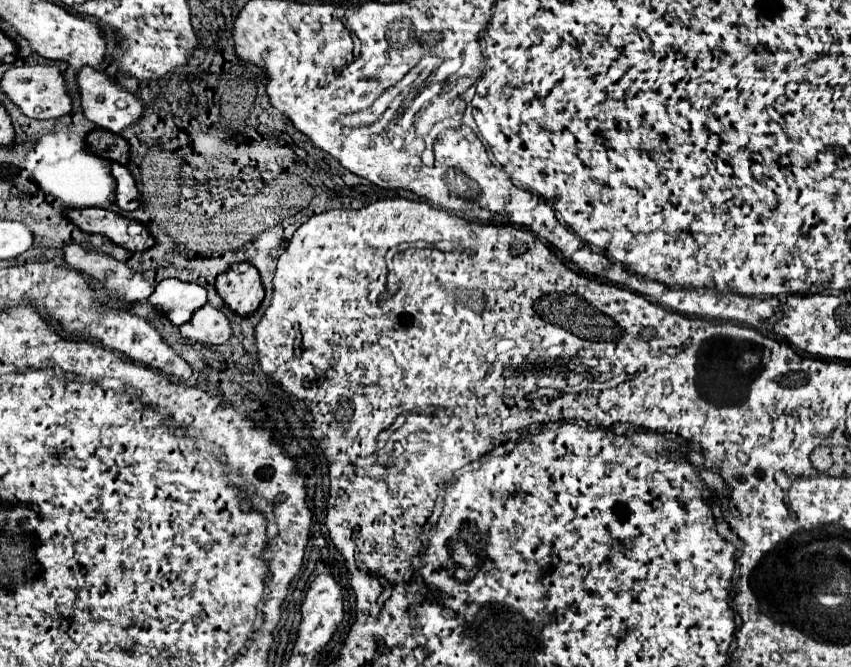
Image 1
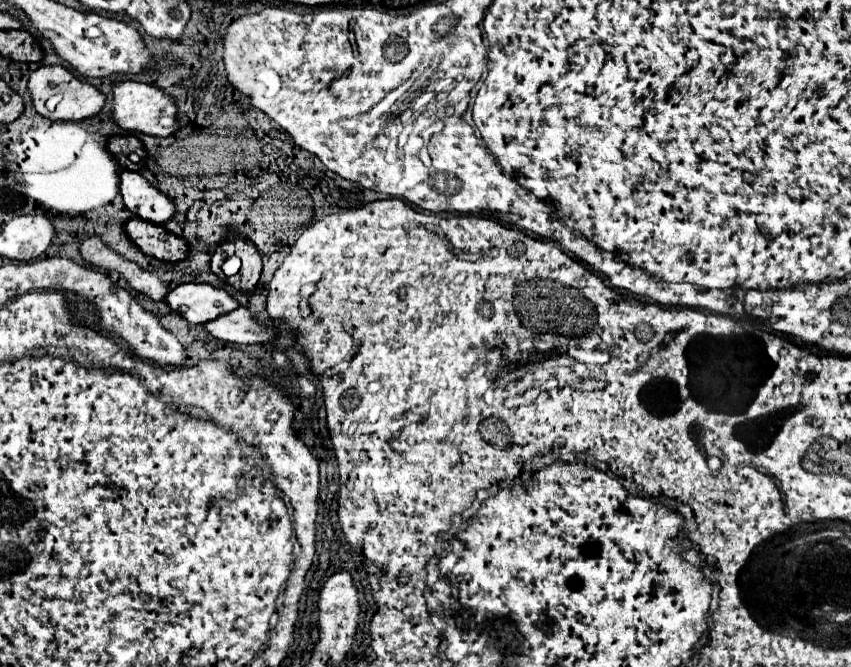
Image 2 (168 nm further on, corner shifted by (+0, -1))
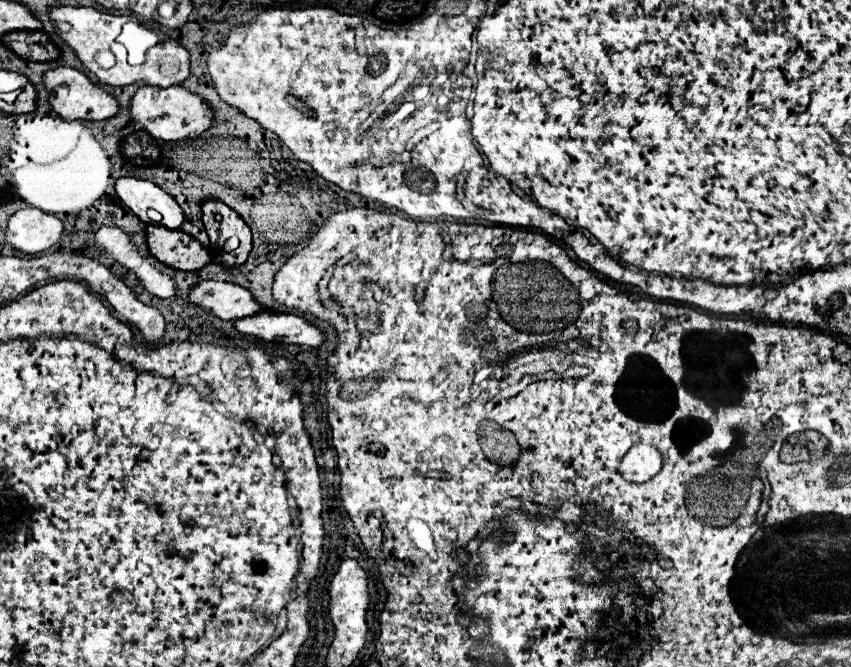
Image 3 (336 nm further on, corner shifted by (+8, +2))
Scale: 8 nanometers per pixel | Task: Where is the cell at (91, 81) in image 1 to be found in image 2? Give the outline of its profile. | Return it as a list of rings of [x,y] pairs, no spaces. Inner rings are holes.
[[[120,82],[114,86],[114,120],[124,130],[166,138],[176,130],[180,130],[180,122],[176,116],[178,116],[176,102],[166,92],[162,92],[152,84]]]

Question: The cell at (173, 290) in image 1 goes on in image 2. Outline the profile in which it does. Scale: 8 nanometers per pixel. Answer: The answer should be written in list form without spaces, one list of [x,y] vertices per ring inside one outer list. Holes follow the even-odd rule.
[[[194,282],[176,286],[164,300],[190,324],[206,324],[222,314],[240,308],[240,302],[234,300],[226,288]]]

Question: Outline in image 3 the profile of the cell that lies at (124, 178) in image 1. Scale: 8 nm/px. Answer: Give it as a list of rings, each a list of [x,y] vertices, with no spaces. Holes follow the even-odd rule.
[[[120,177],[116,181],[116,193],[120,201],[144,223],[160,223],[166,229],[178,229],[184,221],[184,211],[174,197],[150,181]]]

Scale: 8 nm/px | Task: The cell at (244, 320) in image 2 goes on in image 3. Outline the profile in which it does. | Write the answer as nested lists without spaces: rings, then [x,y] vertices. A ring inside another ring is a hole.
[[[260,311],[252,317],[242,317],[232,323],[234,329],[242,335],[254,335],[264,341],[276,343],[298,343],[318,347],[324,343],[324,335],[310,325],[304,317],[292,313],[272,313]]]

